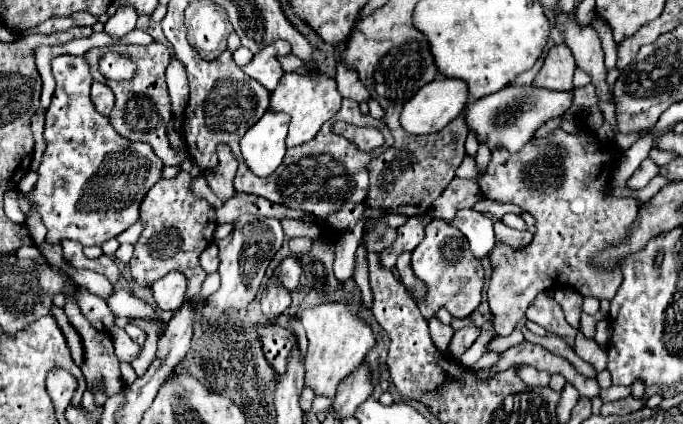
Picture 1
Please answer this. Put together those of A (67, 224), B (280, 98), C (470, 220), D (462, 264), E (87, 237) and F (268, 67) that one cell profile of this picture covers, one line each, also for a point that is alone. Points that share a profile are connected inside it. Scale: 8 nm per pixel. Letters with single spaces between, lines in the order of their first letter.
A E
B
C
D
F

